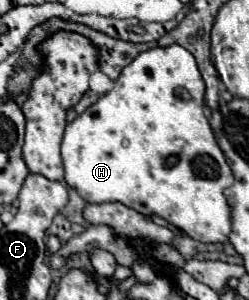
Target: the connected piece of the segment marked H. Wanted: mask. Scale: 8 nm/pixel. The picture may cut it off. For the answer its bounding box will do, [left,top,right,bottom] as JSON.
[61,45,233,243]

